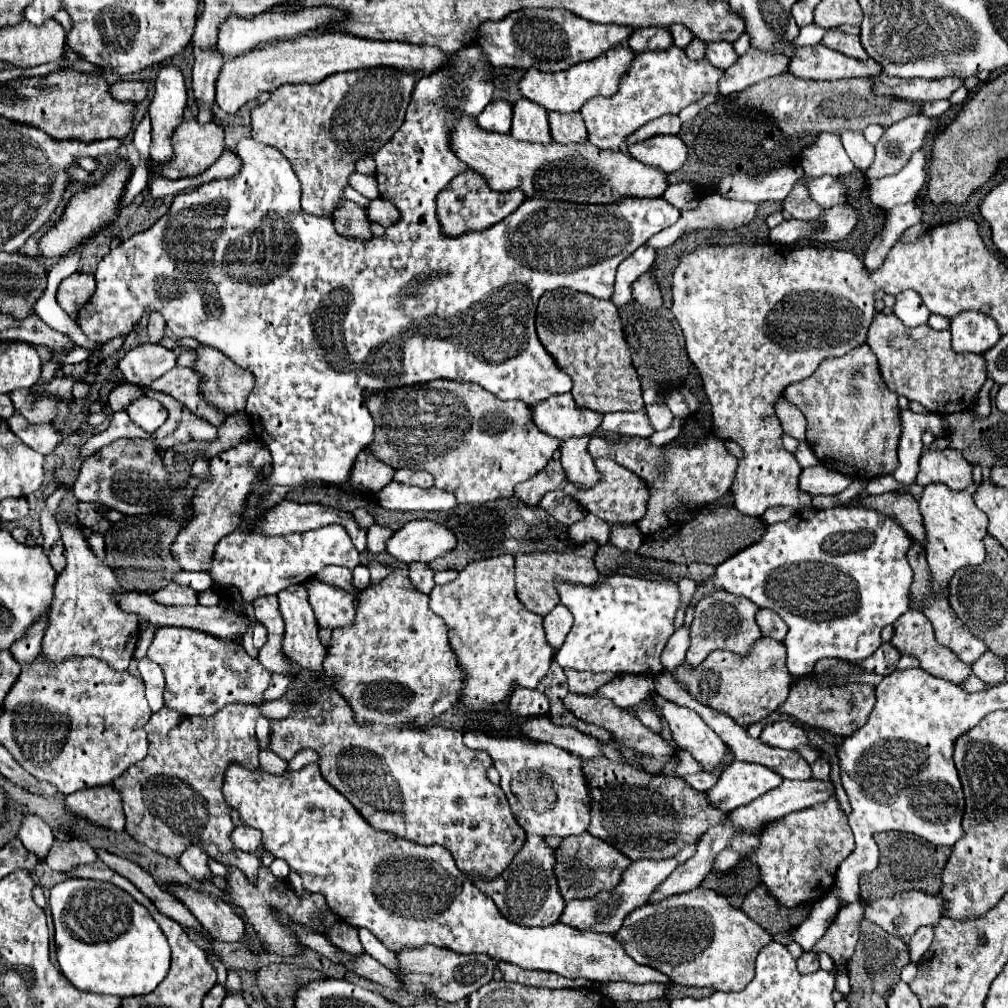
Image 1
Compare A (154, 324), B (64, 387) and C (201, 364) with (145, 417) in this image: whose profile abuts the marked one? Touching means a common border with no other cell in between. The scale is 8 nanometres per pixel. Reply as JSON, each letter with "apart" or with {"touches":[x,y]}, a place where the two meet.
{"A":"apart","B":"apart","C":"apart"}

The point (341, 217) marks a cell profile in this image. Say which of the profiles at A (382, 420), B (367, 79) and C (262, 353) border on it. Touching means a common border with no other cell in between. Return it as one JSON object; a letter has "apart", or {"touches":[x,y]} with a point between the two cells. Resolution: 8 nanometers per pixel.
{"A":"apart","B":{"touches":[337,208]},"C":{"touches":[347,235]}}

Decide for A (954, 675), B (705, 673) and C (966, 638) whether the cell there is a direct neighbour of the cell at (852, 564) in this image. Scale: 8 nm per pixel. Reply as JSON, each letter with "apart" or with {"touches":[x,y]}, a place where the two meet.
{"A":{"touches":[900,615]},"B":{"touches":[786,657]},"C":{"touches":[910,568]}}

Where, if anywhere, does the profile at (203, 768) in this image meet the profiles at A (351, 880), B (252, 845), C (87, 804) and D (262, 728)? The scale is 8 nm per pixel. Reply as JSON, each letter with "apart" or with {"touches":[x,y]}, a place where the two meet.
{"A":{"touches":[223,778]},"B":{"touches":[237,848]},"C":{"touches":[121,803]},"D":{"touches":[255,733]}}

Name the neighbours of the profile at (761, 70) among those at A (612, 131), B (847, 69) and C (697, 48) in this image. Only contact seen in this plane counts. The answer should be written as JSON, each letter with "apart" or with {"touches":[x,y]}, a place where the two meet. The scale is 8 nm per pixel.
{"A":{"touches":[718,81]},"B":{"touches":[790,59]},"C":"apart"}

